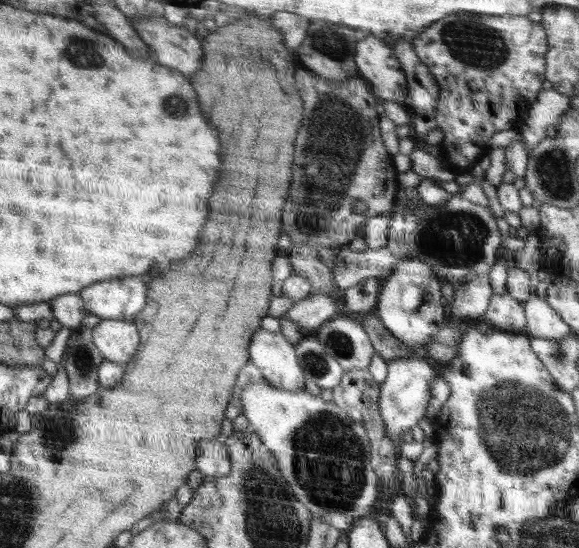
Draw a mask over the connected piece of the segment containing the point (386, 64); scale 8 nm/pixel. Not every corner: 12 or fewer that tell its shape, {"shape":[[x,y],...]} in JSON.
{"shape":[[373,35],[358,37],[355,64],[379,101],[406,99],[401,63]]}

